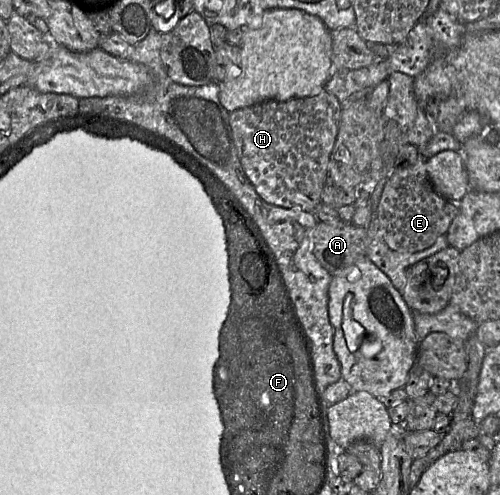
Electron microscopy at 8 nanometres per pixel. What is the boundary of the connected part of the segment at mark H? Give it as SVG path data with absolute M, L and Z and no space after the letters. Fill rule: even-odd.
M325 89L317 94L287 101L267 100L230 113L230 126L242 167L258 195L267 203L284 208L313 212L322 202L321 193L328 176L343 107Z

